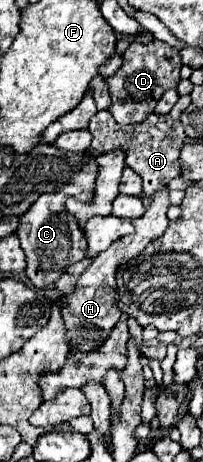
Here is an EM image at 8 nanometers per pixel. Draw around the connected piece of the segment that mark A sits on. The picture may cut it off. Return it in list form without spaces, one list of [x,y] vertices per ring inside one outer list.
[[[99,111],[89,121],[89,129],[93,133],[91,147],[97,153],[109,153],[109,151],[125,151],[125,165],[133,169],[143,179],[143,205],[151,205],[153,193],[167,187],[167,183],[179,175],[179,151],[185,141],[185,133],[179,121],[171,119],[169,115],[147,115],[145,121],[133,123],[133,125],[119,125],[109,111]]]

